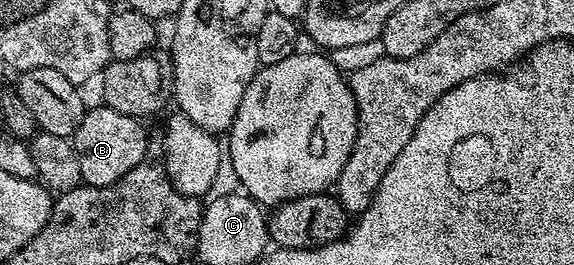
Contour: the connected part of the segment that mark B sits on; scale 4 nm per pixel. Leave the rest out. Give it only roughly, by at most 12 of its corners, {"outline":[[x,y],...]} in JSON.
{"outline":[[105,103],[72,138],[83,182],[120,180],[147,160],[146,129]]}

